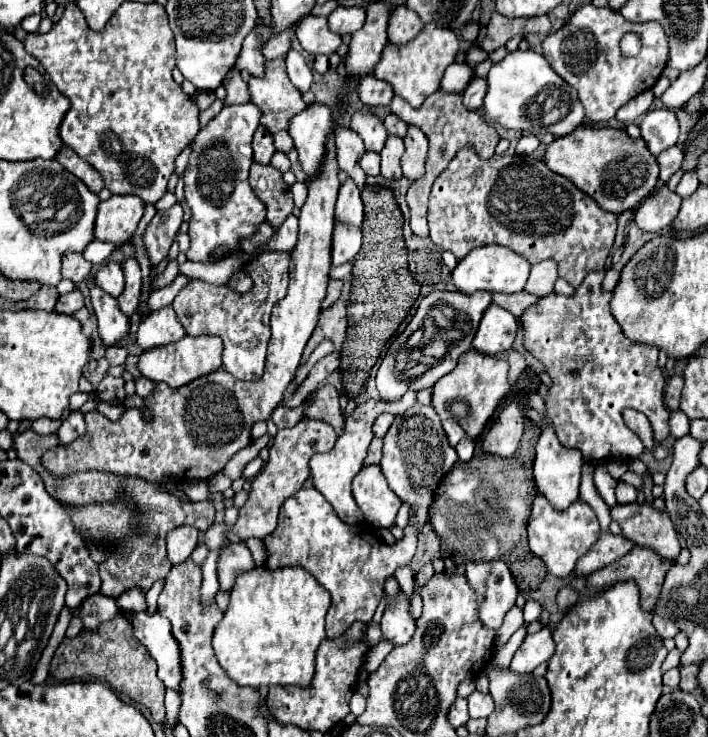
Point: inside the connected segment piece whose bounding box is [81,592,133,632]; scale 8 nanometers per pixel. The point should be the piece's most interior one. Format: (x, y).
(96, 609)

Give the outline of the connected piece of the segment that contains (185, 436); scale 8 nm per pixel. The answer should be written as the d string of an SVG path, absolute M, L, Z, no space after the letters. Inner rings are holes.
M331 136L323 172L309 182L309 196L299 214L299 240L293 248L287 296L273 306L271 340L263 378L257 382L243 382L231 376L225 368L219 368L217 372L201 376L181 388L155 384L155 390L143 398L141 408L125 410L115 422L99 410L91 410L85 414L87 428L83 436L69 446L57 446L43 452L41 464L53 478L97 470L103 474L137 476L165 488L171 478L213 478L239 450L253 442L253 424L269 420L271 412L283 402L283 394L295 378L301 352L321 312L321 300L327 292L331 268L331 234L335 226L333 208L341 186L337 172L335 140Z

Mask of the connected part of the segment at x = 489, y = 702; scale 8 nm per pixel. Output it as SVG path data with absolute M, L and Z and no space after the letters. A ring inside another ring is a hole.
M477 690L467 698L467 702L469 702L469 716L471 718L487 718L495 708L493 698L489 694L481 694Z

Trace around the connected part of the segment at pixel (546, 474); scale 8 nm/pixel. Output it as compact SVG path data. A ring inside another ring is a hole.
M538 392L527 394L525 402L536 402L527 405L536 409L541 414L541 426L543 426L541 438L537 442L537 456L535 456L535 462L533 462L533 474L535 474L537 490L539 490L539 494L543 494L553 504L553 508L565 510L571 502L575 502L579 498L579 480L581 480L581 468L583 468L585 460L583 460L581 452L577 452L575 448L561 446L561 442L557 440L557 434L553 430L553 424L545 416L545 410L543 410L545 404L543 404L544 401Z

